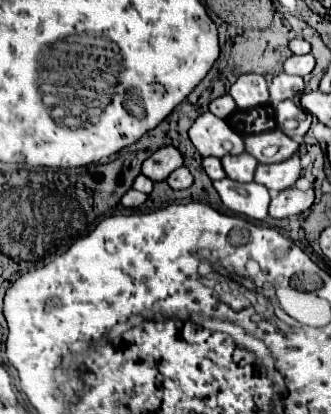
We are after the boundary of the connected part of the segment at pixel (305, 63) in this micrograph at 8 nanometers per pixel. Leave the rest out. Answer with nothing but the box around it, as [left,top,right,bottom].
[285,54,315,76]

